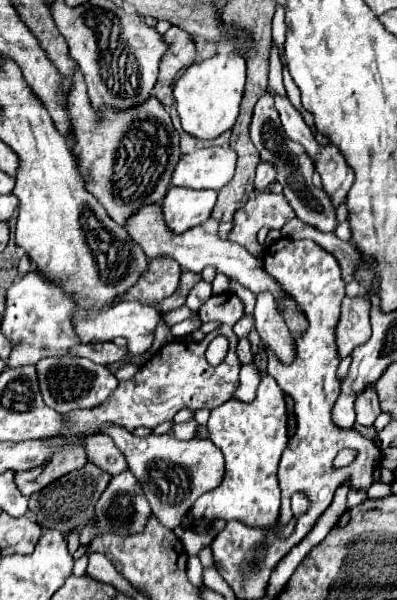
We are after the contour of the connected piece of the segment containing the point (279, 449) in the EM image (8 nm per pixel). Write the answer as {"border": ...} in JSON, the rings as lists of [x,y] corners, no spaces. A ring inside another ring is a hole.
{"border":[[[271,375],[261,379],[257,397],[251,403],[229,399],[227,403],[211,409],[207,423],[209,439],[225,455],[225,477],[217,489],[203,493],[191,507],[191,515],[197,521],[209,523],[209,511],[225,521],[241,521],[247,527],[275,533],[275,537],[289,537],[295,531],[295,521],[287,525],[279,523],[281,491],[277,481],[279,459],[289,443],[287,439],[288,414],[283,389]]]}

